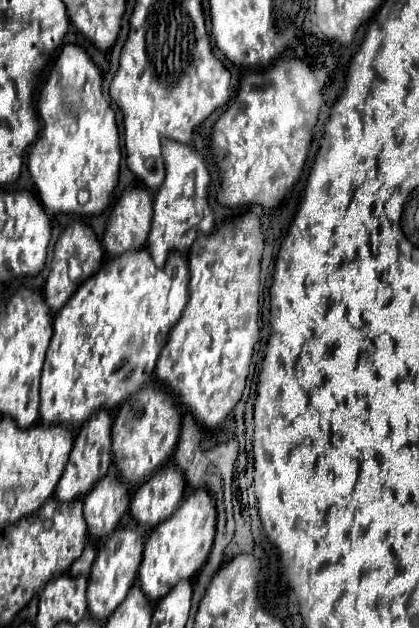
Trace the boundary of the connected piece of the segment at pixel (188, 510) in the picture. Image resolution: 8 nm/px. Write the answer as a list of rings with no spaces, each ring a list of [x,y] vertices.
[[[193,490],[187,494],[179,510],[147,536],[139,568],[139,584],[149,602],[159,602],[179,580],[191,580],[199,574],[213,546],[215,522],[217,510],[211,494],[207,490]]]

